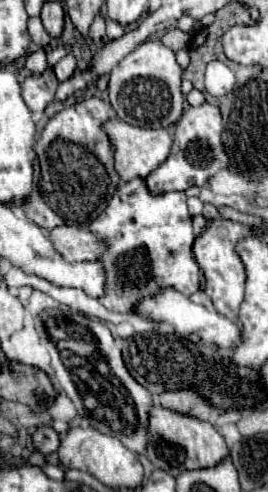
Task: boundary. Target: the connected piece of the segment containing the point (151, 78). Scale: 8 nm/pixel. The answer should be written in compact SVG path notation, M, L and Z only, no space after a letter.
M144 41L110 71L110 105L114 107L116 117L124 123L146 129L168 127L182 115L184 95L180 93L180 79L182 69L176 63L174 51L164 47L160 41Z

